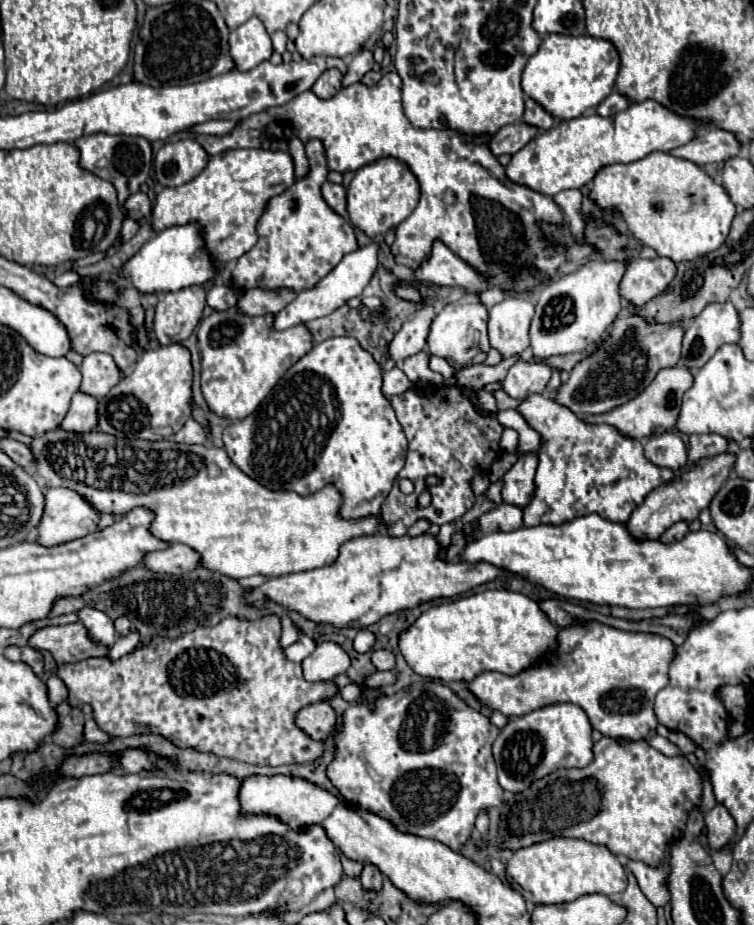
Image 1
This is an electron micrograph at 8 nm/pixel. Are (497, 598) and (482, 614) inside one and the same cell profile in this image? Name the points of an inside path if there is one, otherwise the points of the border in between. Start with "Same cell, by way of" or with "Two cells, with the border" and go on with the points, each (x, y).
Same cell, by way of (487, 604)

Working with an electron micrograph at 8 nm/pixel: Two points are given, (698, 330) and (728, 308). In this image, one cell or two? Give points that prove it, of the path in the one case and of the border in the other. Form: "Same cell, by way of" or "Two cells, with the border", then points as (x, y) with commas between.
Same cell, by way of (718, 327)

